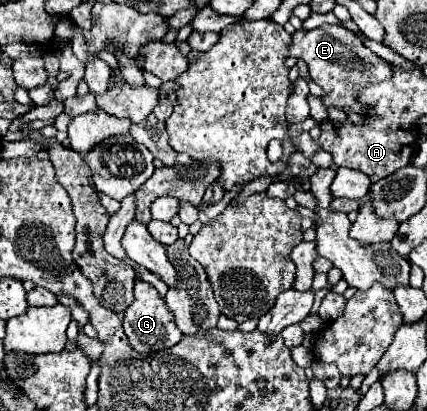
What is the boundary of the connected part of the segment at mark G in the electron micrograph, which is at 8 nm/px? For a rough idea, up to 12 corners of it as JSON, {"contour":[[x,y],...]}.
{"contour":[[142,280],[124,314],[136,352],[158,352],[180,342],[158,290]]}

